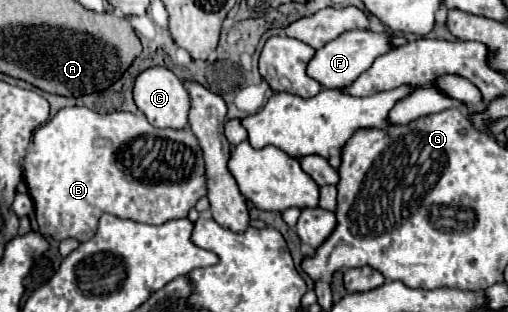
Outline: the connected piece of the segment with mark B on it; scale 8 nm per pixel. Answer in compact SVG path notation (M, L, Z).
M64 107L40 129L36 129L32 149L26 153L22 167L30 197L34 201L38 229L42 235L58 241L68 237L78 241L92 239L102 213L152 225L180 219L188 215L200 197L208 195L206 165L196 135L188 127L152 127L142 113L96 113L88 107Z

